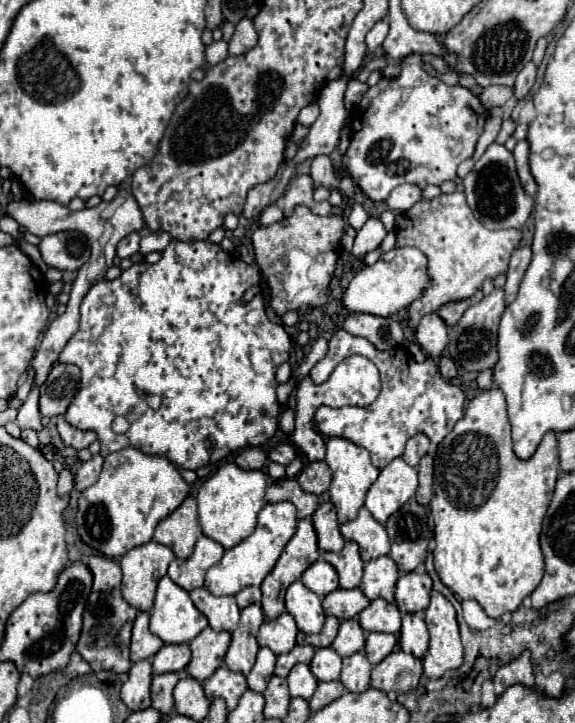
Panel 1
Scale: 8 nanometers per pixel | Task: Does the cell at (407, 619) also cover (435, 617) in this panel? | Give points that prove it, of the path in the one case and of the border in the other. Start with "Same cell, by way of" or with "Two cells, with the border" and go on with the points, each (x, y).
Two cells, with the border (422, 661), (429, 648), (429, 632), (427, 629), (426, 621), (424, 620), (423, 613)

